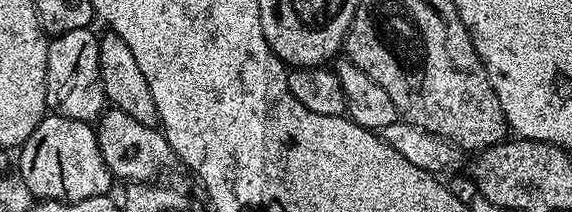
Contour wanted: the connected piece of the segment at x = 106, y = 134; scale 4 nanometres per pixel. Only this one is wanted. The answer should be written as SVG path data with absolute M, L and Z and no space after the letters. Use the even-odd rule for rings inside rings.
M106 108L96 122L97 142L103 155L103 163L107 163L109 172L114 178L125 180L125 183L153 183L164 169L175 165L173 148L167 143L165 134L152 125L139 123L139 119L131 119L127 111Z

